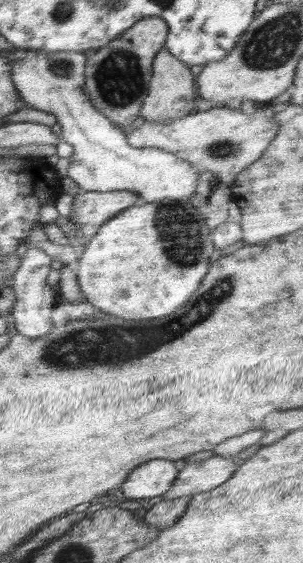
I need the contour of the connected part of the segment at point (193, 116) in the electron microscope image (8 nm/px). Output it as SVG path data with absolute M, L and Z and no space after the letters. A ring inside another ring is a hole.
M225 105L215 107L206 111L194 111L185 117L171 119L165 125L159 123L144 122L139 128L126 133L127 143L131 147L147 148L155 147L169 153L176 154L182 161L197 169L199 172L211 171L218 176L221 185L231 185L238 173L250 167L260 155L267 149L267 146L279 131L279 122L273 120L273 112L269 109L258 109L253 114L245 114L241 109L230 109Z

